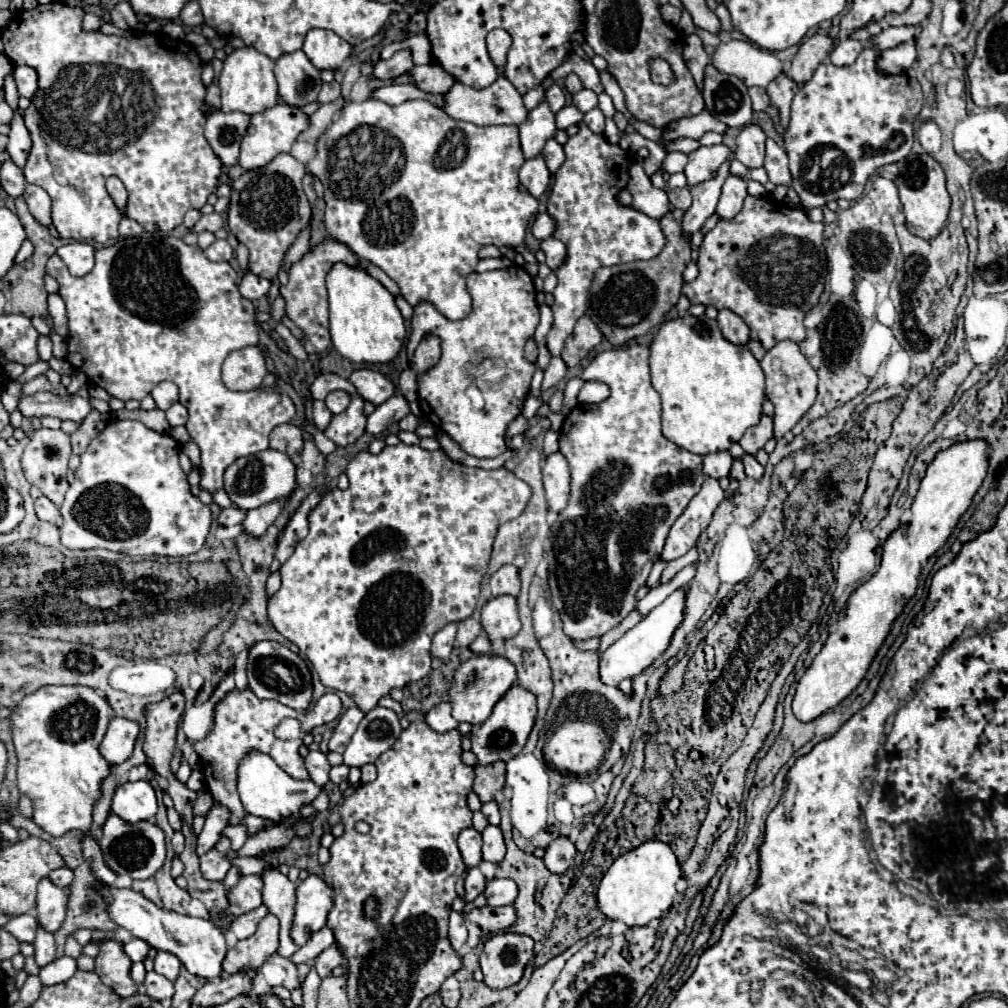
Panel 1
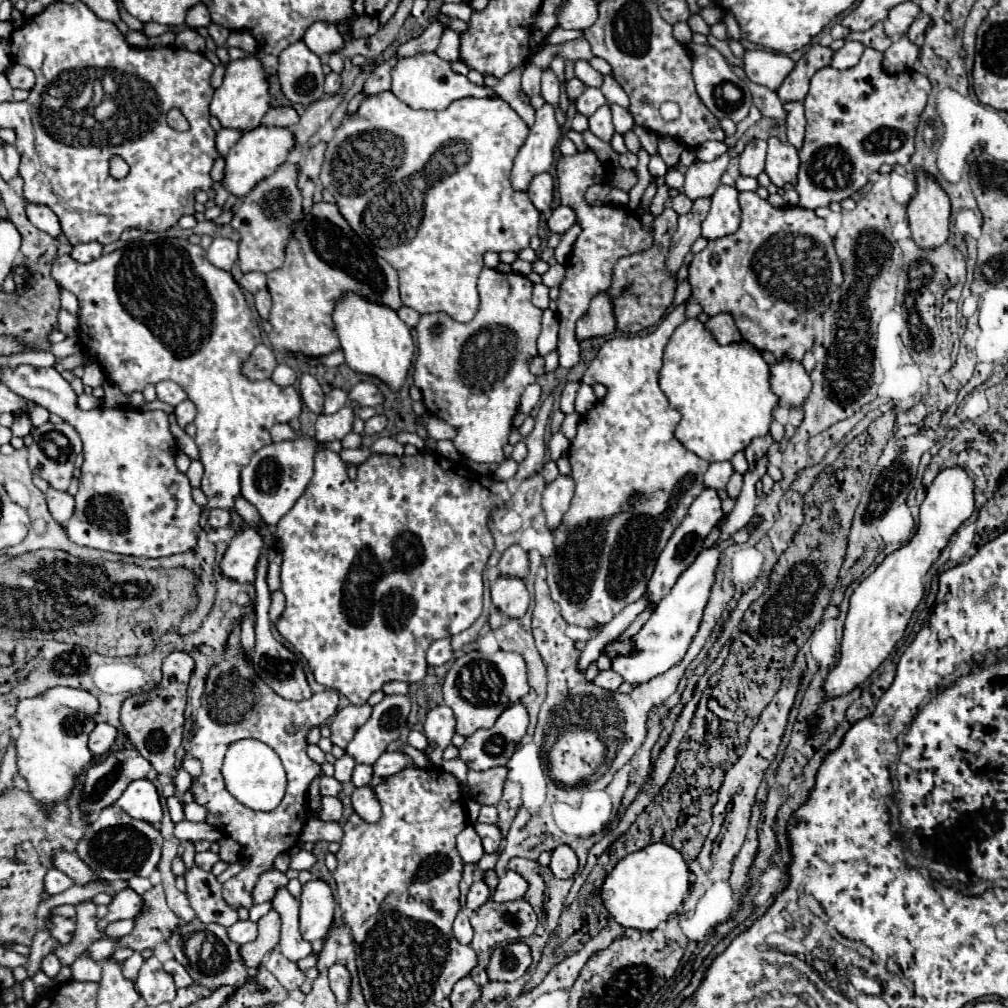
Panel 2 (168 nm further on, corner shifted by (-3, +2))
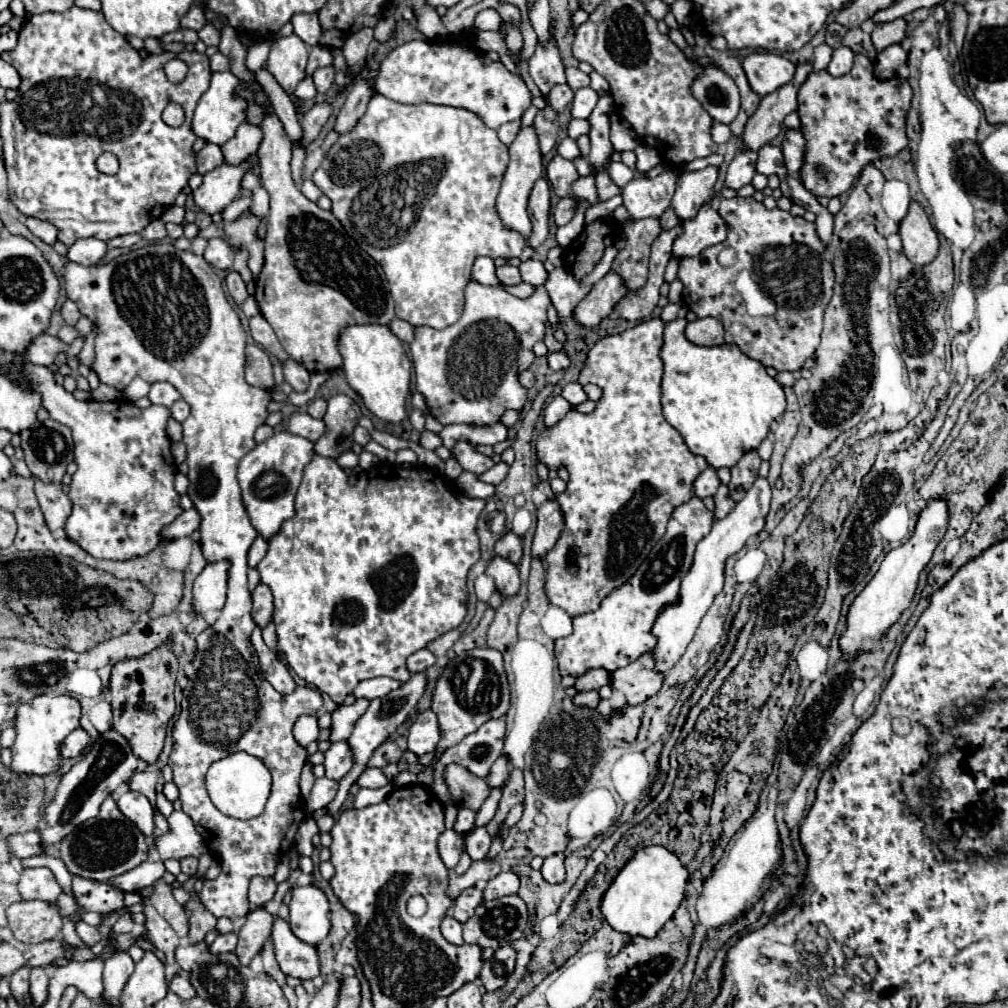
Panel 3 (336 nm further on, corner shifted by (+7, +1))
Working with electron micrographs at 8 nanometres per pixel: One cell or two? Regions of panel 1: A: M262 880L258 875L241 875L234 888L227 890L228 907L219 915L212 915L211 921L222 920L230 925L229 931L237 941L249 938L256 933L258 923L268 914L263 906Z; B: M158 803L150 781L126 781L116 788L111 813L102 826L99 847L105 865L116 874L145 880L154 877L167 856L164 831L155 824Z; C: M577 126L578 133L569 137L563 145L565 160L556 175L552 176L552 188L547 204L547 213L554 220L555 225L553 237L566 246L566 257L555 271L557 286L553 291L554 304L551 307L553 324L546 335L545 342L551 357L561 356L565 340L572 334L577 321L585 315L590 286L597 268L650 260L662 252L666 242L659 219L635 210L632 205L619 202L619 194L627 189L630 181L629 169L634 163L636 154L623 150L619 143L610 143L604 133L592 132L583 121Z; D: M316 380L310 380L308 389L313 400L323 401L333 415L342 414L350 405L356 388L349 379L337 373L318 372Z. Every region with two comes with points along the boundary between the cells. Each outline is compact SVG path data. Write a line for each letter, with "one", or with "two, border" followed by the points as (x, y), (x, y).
A: two, border (262, 905), (242, 913), (230, 925)
B: two, border (111, 813), (116, 813), (127, 821), (135, 822), (149, 818), (153, 820)
C: one
D: two, border (352, 397), (343, 389), (336, 389), (323, 401)

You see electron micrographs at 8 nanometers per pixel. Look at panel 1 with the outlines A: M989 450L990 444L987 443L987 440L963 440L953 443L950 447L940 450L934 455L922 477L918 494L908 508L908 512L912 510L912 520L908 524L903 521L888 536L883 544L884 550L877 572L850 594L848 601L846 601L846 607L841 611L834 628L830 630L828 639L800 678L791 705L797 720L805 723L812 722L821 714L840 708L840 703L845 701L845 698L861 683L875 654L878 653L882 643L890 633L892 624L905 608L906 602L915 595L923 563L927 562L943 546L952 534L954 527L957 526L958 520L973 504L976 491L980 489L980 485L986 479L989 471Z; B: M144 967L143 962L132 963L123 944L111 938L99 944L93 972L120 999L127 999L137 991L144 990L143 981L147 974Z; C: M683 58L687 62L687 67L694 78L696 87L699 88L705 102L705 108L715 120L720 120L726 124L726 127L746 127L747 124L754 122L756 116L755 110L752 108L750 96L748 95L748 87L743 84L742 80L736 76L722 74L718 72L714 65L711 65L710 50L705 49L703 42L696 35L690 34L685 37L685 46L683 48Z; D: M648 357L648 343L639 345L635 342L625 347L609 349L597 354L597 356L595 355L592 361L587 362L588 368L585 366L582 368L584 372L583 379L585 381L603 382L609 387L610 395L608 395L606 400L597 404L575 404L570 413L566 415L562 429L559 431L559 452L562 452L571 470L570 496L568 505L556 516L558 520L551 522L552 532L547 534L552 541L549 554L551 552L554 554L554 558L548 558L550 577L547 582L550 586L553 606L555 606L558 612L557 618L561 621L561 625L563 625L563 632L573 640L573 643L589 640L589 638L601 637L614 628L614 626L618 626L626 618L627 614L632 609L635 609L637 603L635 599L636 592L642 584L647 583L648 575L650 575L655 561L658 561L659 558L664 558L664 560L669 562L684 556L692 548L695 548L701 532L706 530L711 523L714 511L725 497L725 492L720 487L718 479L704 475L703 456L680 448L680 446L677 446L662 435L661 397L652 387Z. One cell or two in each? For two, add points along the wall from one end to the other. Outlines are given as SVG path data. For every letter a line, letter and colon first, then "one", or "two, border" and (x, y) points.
A: one
B: two, border (133, 963), (129, 969), (129, 974), (133, 982), (140, 989)
C: two, border (710, 65), (705, 69), (701, 93)
D: two, border (706, 476), (699, 490), (687, 502), (669, 528), (661, 551), (661, 557)

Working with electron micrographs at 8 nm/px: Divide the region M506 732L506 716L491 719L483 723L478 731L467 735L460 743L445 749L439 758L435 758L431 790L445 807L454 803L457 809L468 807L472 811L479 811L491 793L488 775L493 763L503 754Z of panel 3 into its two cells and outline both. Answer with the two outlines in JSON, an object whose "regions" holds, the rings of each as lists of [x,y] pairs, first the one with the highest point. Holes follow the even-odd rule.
{"regions":[[[[506,716],[491,719],[483,723],[478,731],[467,735],[460,743],[456,743],[453,747],[445,749],[445,751],[439,755],[439,758],[435,758],[434,780],[432,780],[431,790],[445,807],[451,804],[449,787],[444,779],[444,771],[446,771],[446,768],[450,766],[450,764],[456,763],[456,765],[465,767],[465,769],[471,771],[471,773],[478,775],[478,777],[488,778],[493,763],[503,754],[506,732]]],[[[456,763],[446,768],[444,779],[449,787],[451,803],[457,809],[468,807],[478,812],[491,793],[488,778],[478,777]]]]}

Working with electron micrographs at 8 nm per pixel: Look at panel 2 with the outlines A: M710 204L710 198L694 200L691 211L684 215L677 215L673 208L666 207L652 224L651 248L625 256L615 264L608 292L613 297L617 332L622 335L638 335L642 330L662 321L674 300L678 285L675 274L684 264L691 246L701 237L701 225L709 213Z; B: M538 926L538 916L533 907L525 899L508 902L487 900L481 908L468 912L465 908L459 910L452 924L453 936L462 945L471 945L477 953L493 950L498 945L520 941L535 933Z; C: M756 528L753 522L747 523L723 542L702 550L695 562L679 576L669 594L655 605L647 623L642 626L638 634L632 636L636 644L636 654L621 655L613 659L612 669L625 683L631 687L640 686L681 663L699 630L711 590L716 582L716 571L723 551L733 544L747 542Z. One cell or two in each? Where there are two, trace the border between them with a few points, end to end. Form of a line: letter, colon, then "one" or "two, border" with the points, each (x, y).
A: two, border (678, 215), (676, 229), (670, 237), (670, 244), (665, 259), (666, 269), (674, 275)
B: two, border (469, 912), (469, 923), (473, 930), (471, 944)
C: one

